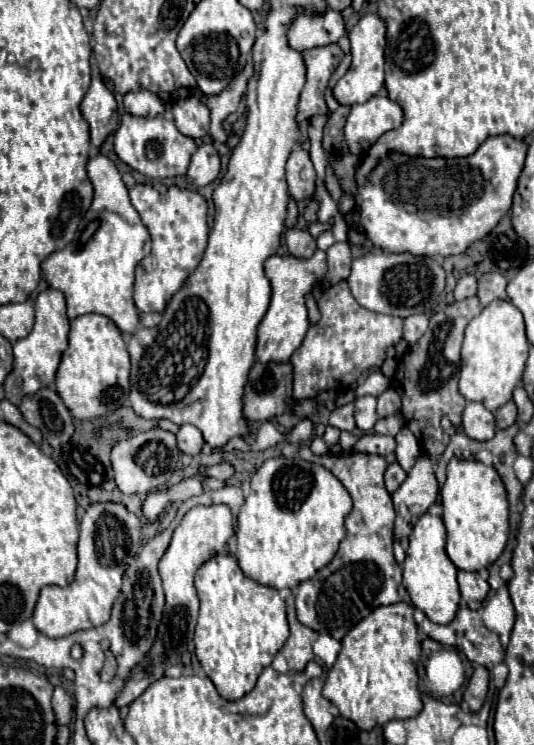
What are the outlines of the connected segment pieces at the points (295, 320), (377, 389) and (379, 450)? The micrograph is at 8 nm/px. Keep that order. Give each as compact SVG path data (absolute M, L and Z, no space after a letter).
M314 251L310 259L300 259L290 253L286 255L272 255L264 263L266 275L272 283L272 301L268 313L264 315L258 327L258 341L256 341L256 357L260 363L268 361L288 361L290 355L300 347L310 323L306 313L306 295L312 293L320 277L326 275L326 253Z
M374 371L374 373L370 373L370 377L366 377L366 381L364 383L360 383L358 387L356 387L356 391L354 391L354 395L356 397L362 397L362 395L380 395L384 389L388 389L390 387L390 379L388 377L384 377L380 371Z
M366 433L358 439L358 443L354 445L352 451L360 451L360 453L372 453L372 455L380 455L380 457L392 457L396 449L396 441L394 437L388 435L376 435L376 433Z

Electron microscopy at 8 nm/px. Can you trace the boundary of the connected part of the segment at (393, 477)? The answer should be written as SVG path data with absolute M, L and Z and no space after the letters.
M394 461L394 463L390 463L388 465L388 469L386 469L386 475L384 475L384 481L386 481L386 489L390 491L390 493L394 493L398 487L400 487L400 483L406 479L406 471Z

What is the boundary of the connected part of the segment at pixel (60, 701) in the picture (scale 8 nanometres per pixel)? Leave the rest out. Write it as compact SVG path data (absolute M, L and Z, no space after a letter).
M54 687L52 707L54 707L54 713L56 713L56 723L68 725L70 717L72 717L72 697L66 693L64 687Z

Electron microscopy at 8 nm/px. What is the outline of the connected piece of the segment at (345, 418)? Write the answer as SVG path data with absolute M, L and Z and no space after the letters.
M348 403L344 407L336 407L330 413L328 425L340 429L340 431L354 431L354 403Z

